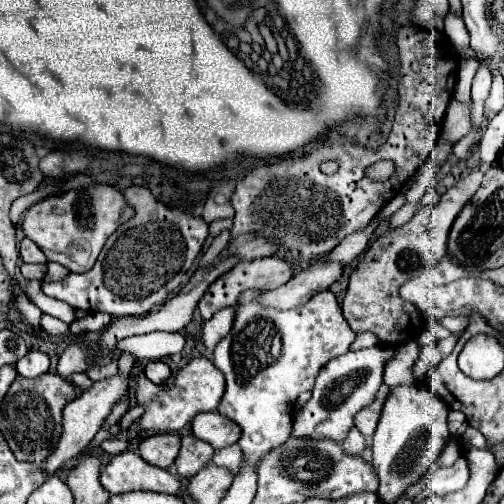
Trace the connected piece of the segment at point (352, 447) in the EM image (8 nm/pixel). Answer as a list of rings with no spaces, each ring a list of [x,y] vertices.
[[[352,428],[350,436],[346,436],[346,440],[342,442],[342,450],[348,456],[360,456],[364,448],[366,448],[366,438],[356,428]]]

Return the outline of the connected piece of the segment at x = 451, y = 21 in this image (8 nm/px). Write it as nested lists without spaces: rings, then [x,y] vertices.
[[[448,14],[446,22],[444,22],[444,32],[450,38],[450,42],[458,48],[458,50],[466,50],[470,46],[470,36],[468,36],[468,28],[464,24],[464,20],[460,16]]]

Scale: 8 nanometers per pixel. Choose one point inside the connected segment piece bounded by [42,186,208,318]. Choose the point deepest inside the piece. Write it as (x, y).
(129, 278)

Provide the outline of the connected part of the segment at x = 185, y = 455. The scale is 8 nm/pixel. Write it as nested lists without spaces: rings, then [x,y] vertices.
[[[184,436],[182,448],[176,458],[176,472],[180,478],[192,478],[196,472],[200,472],[208,460],[212,458],[214,448],[196,436]]]

